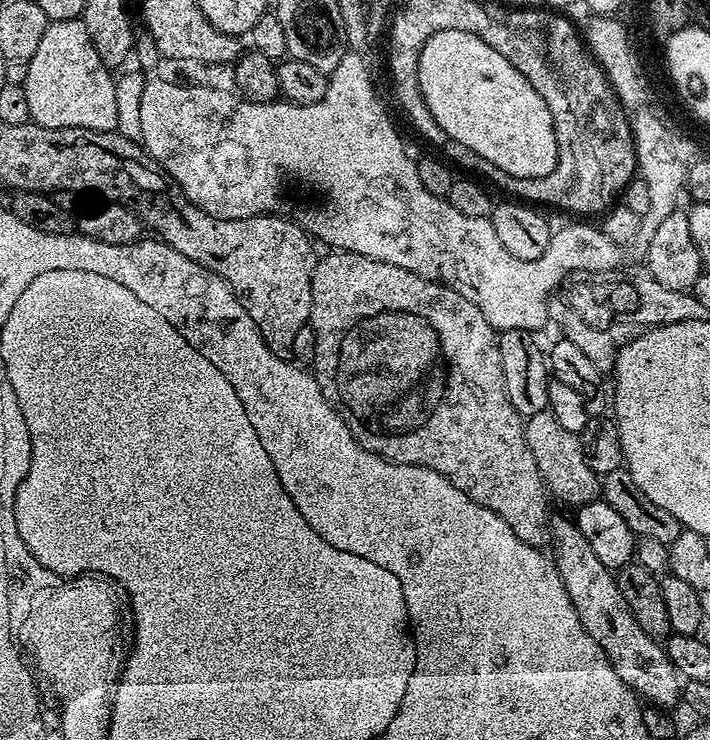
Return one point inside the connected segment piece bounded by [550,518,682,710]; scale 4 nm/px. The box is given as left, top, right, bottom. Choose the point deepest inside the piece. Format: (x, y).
(642, 663)

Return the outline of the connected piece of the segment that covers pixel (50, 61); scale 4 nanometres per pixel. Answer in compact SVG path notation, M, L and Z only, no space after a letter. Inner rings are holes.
M81 19L51 21L46 34L42 34L38 50L34 50L26 63L28 69L23 89L26 102L30 105L31 123L43 128L117 131L116 85L109 69L99 60Z

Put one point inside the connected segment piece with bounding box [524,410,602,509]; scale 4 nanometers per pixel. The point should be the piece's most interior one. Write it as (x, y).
(561, 463)

